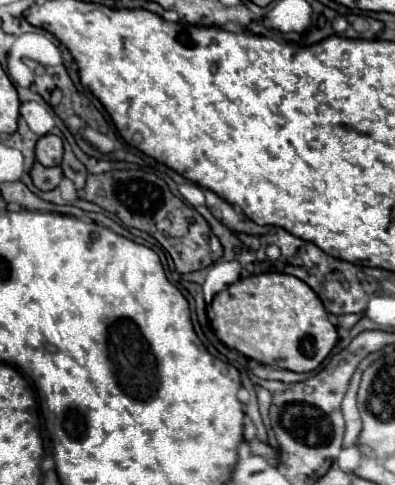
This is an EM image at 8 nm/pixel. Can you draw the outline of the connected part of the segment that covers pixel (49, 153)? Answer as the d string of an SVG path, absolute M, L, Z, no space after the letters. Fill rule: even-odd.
M43 135L35 145L35 157L45 167L55 167L63 157L63 143L57 135Z

